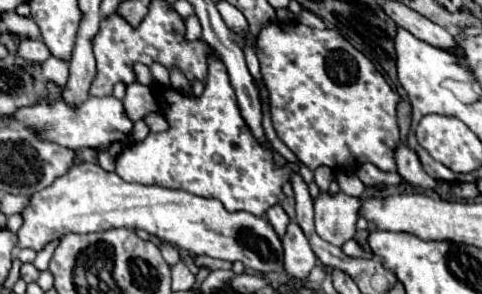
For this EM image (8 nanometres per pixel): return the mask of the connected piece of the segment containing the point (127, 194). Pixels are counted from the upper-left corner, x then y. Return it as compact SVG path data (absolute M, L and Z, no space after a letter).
M73 164L69 172L61 178L57 178L51 186L47 186L41 192L35 192L31 196L29 206L23 210L23 226L17 232L19 236L19 246L21 248L31 248L31 250L41 250L47 242L65 236L69 232L103 232L109 228L143 228L149 234L175 244L177 248L183 248L191 254L203 254L219 260L229 260L229 262L243 262L245 268L251 268L261 274L269 272L283 272L283 244L269 224L267 218L259 218L251 212L227 212L225 206L215 200L215 198L203 198L189 194L185 190L171 190L171 188L161 188L161 186L143 186L143 184L131 184L119 178L115 172L105 172L99 164Z

